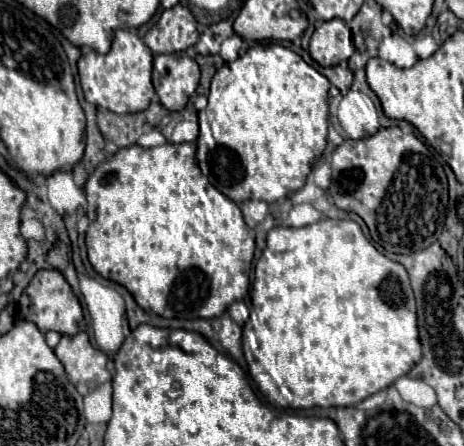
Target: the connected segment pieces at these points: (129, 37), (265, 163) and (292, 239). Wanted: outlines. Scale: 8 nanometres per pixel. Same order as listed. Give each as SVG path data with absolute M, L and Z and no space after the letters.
M117 29L113 37L111 51L107 55L99 55L95 51L83 55L79 59L79 77L81 89L89 103L97 107L105 107L113 113L139 113L149 107L151 97L155 95L151 85L151 63L153 53L141 41L141 37L127 29Z
M257 43L243 57L225 63L211 81L209 105L198 113L196 159L199 169L235 203L243 203L252 197L275 203L289 191L301 189L315 157L319 157L327 145L327 97L327 77L307 65L295 51L275 43Z
M321 219L313 225L293 229L293 227L273 227L267 233L267 247L261 259L255 265L255 281L251 289L250 316L242 329L242 348L249 375L251 375L263 397L277 407L299 409L299 407L349 407L363 401L365 397L387 389L395 379L407 375L411 367L421 359L421 343L417 335L416 301L409 285L409 275L403 265L387 259L381 255L363 235L361 227L351 221L335 221L335 219Z

